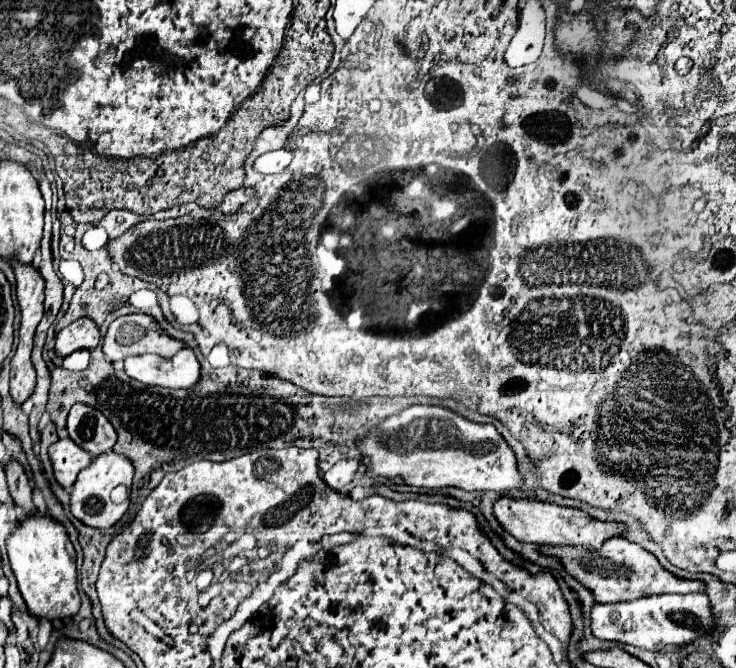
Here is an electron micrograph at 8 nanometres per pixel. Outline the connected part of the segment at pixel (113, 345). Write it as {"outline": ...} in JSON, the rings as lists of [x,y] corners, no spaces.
{"outline":[[[128,314],[116,318],[108,326],[108,334],[104,340],[104,354],[110,362],[124,360],[128,356],[138,354],[160,354],[164,358],[172,358],[186,344],[162,332],[160,324],[148,314]]]}

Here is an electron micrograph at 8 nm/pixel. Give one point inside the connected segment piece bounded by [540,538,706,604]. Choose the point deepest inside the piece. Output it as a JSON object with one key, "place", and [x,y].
{"place":[620,571]}

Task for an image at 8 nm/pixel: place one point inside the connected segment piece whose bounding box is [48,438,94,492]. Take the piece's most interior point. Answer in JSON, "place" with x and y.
{"place":[68,459]}

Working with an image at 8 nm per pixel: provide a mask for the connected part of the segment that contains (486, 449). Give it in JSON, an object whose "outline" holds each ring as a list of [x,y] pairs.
{"outline":[[[410,406],[404,412],[386,418],[368,432],[360,450],[370,458],[370,474],[398,478],[410,486],[456,486],[468,492],[492,490],[500,494],[524,486],[514,450],[506,444],[496,426],[492,422],[480,424],[468,420],[446,406]]]}

